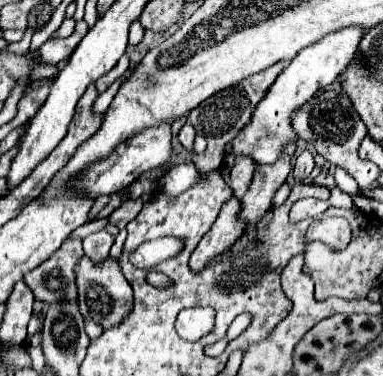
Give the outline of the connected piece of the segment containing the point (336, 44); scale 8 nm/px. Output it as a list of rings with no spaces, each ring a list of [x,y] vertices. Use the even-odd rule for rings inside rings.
[[[347,27],[299,51],[299,55],[295,55],[289,67],[279,73],[275,83],[269,87],[265,97],[259,101],[249,123],[239,131],[239,135],[231,143],[227,143],[225,155],[233,153],[233,155],[251,157],[255,163],[275,163],[283,155],[285,147],[289,143],[297,143],[299,139],[291,125],[295,111],[301,105],[305,105],[315,95],[315,91],[331,85],[345,71],[345,67],[353,61],[353,55],[359,47],[359,39],[363,37],[363,33],[365,31],[359,27]]]

